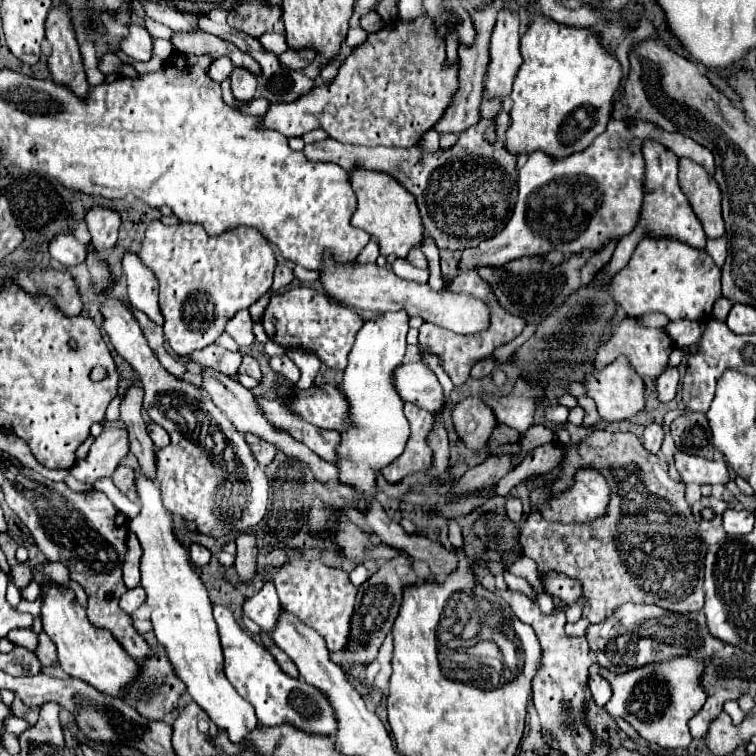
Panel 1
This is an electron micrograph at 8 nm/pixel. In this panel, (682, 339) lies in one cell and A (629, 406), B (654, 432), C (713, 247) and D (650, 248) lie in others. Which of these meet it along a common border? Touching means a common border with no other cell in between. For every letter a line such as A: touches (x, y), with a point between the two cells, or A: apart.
A: apart
B: apart
C: apart
D: touches (687, 319)

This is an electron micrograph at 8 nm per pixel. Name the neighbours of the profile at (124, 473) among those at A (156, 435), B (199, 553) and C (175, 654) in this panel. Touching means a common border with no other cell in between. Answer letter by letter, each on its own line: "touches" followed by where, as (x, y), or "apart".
A: apart
B: apart
C: touches (135, 489)

